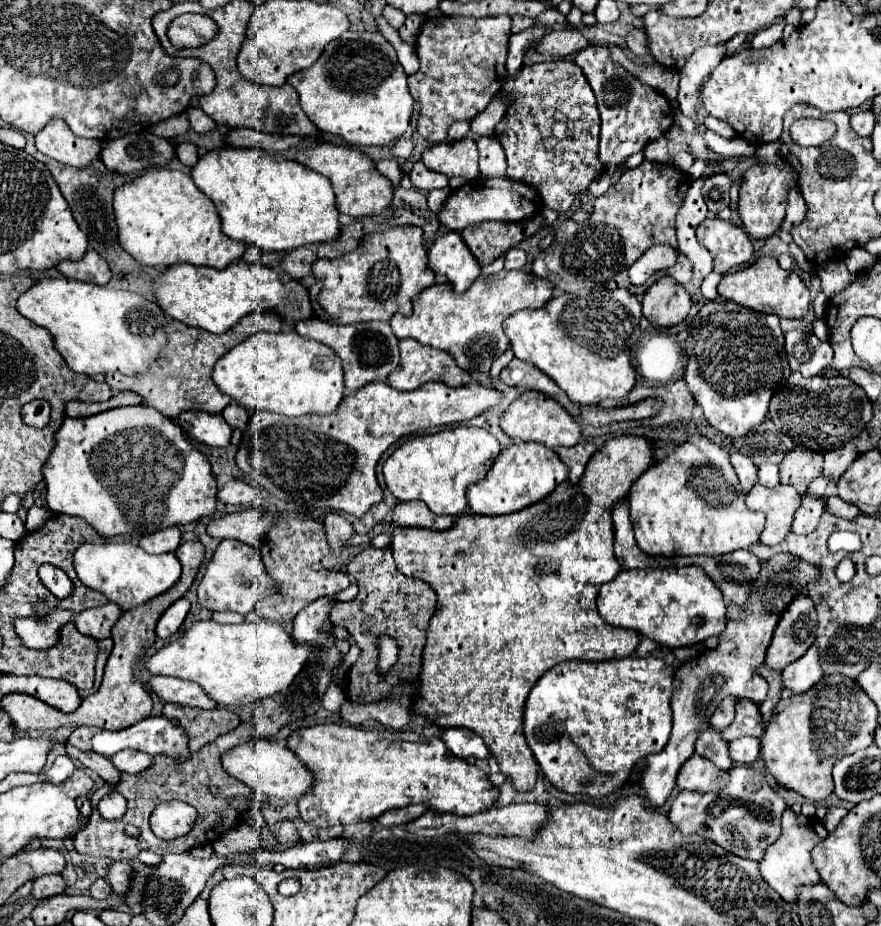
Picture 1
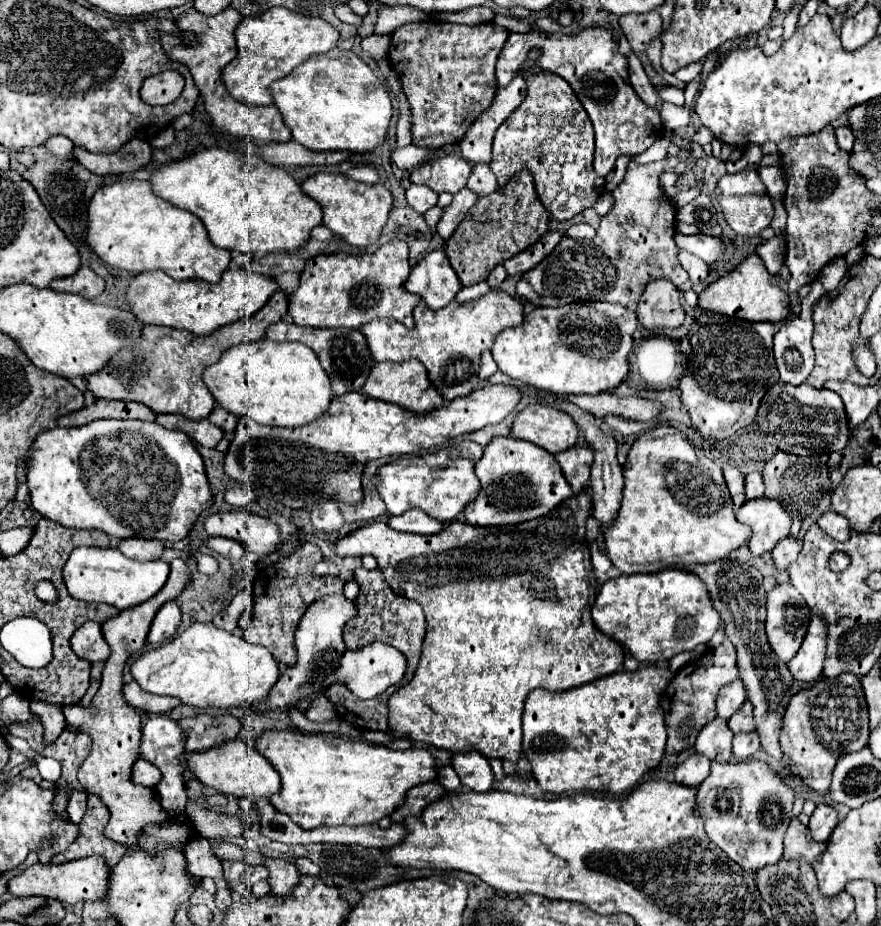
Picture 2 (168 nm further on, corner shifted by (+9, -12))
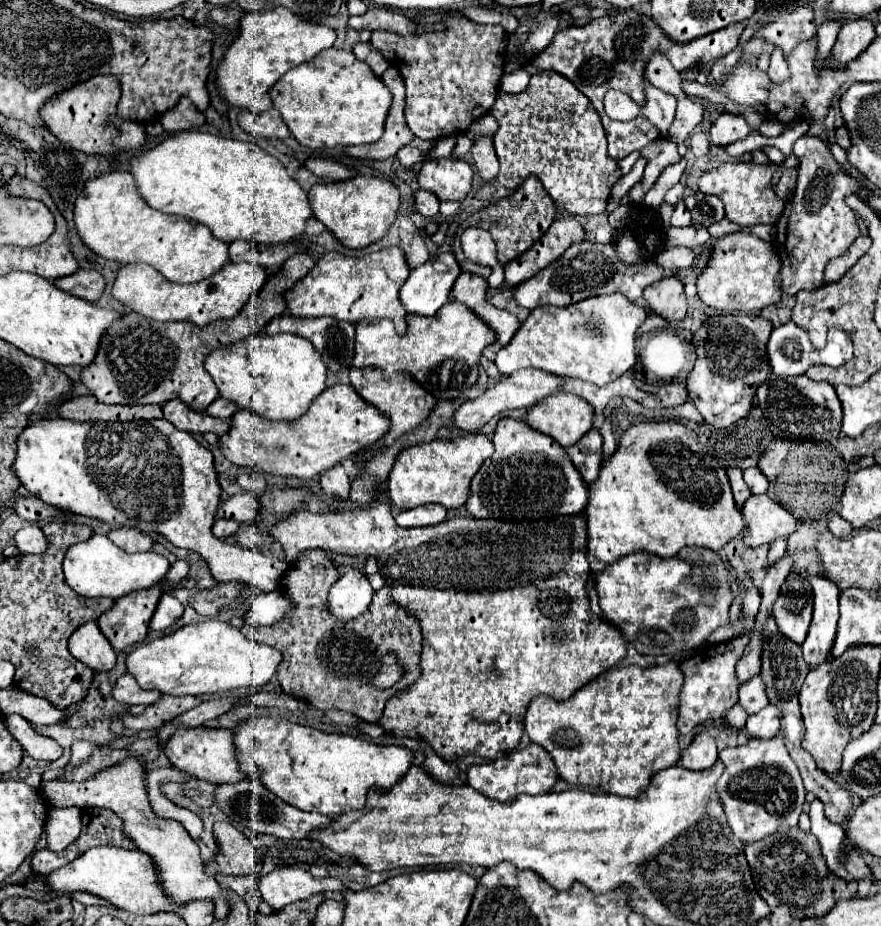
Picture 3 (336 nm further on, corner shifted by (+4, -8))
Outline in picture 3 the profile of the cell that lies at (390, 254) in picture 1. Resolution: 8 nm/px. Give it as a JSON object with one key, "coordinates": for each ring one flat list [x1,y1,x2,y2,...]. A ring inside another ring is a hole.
{"coordinates":[[386,248,364,254,360,258,340,252,322,254,316,266,286,292,286,304,292,316,332,316,356,324,364,318,388,318,398,332,406,332,406,310,400,304,398,292,408,278,408,264,400,248]]}

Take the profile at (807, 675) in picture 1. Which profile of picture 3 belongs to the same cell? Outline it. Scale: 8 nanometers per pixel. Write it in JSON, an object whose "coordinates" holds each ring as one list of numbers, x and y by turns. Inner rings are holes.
{"coordinates":[[812,574,810,578,814,590,814,616,808,630,808,636,802,644,806,664,818,666,830,654,834,644,834,632,838,624,838,584,826,580,822,574]]}

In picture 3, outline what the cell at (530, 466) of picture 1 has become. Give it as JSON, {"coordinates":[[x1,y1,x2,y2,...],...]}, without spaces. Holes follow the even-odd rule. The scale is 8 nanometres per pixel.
{"coordinates":[[502,418,492,436,494,454,482,462,480,472,470,484,470,496,466,500,466,510,474,518,500,518,500,520,538,520,546,516,560,514,580,514,586,508,588,486,582,480,580,472,574,468,566,450,554,442,550,436,530,428,524,420]]}

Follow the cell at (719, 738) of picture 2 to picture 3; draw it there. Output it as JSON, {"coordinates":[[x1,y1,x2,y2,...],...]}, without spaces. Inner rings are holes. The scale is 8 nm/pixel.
{"coordinates":[[736,704,734,708,730,708,728,712,726,712,726,726,732,726,732,728,742,728,744,724,746,724,746,718,748,718,748,714,746,714,746,710,740,706,740,704]]}

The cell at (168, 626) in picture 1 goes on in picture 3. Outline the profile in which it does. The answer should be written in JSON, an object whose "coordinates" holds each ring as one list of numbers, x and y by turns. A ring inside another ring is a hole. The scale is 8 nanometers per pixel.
{"coordinates":[[164,592,158,600,158,608,150,620,150,630,154,632,162,632,166,628,170,628,184,612,184,606,170,594,170,592]]}

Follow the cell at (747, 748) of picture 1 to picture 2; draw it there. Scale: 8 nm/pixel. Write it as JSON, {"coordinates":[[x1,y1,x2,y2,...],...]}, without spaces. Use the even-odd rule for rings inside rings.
{"coordinates":[[749,732,749,734,737,734,733,738,733,758,737,762,741,760,749,760,757,750,759,750,761,742,759,742,759,736,757,732]]}

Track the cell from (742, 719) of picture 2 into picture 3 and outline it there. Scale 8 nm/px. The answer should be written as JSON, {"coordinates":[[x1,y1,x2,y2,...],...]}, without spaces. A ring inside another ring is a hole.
{"coordinates":[[754,676,750,680,746,680,746,684,740,684,740,706,748,712,760,712,768,700,766,700,766,686,762,684,762,676]]}

